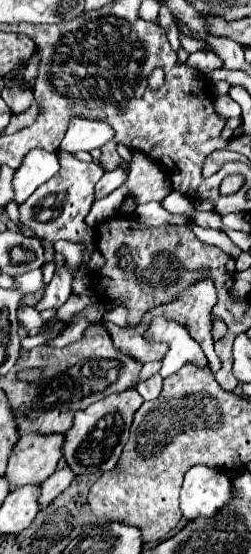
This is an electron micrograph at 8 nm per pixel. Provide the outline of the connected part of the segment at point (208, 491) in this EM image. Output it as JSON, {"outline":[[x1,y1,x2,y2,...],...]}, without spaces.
{"outline":[[195,465,185,473,181,487,183,517,189,521,203,515,215,515,231,497,233,487,223,469]]}

